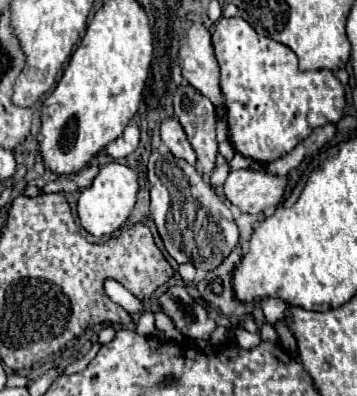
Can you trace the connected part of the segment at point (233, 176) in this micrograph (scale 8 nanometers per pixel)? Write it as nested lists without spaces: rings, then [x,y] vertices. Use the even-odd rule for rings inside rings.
[[[239,169],[229,173],[223,189],[227,199],[243,213],[263,213],[267,207],[281,203],[287,183],[289,177],[255,169]]]

